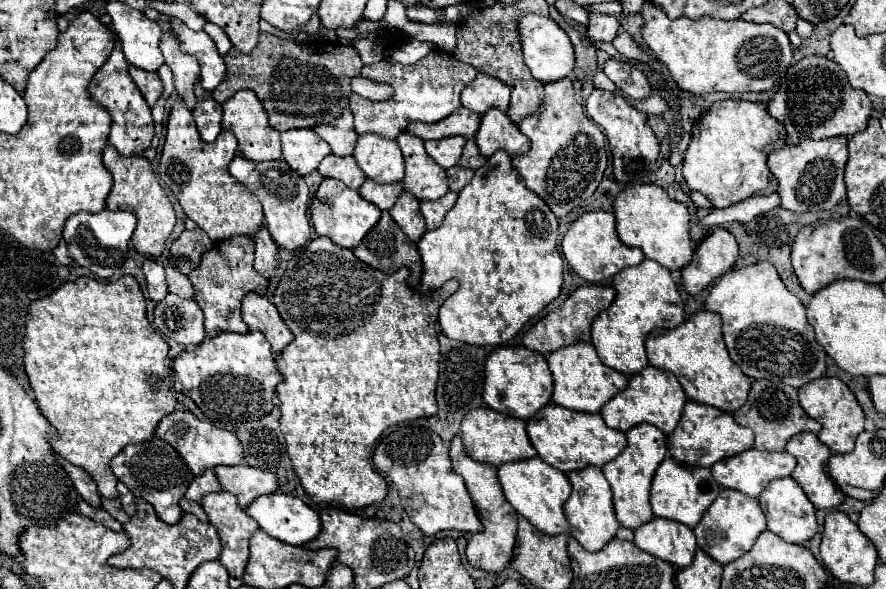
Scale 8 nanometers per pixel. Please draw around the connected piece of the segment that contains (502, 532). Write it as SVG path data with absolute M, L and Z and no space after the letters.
M459 435L451 441L449 445L449 455L455 473L459 473L467 485L467 491L473 499L473 505L477 507L479 519L483 523L483 533L475 533L469 537L467 543L467 561L471 567L487 571L487 573L501 573L511 557L513 557L513 547L515 547L515 535L517 535L517 513L515 509L505 501L501 483L497 479L497 469L491 469L491 465L479 465L477 461L471 461L467 453L463 453L463 443L459 441Z

